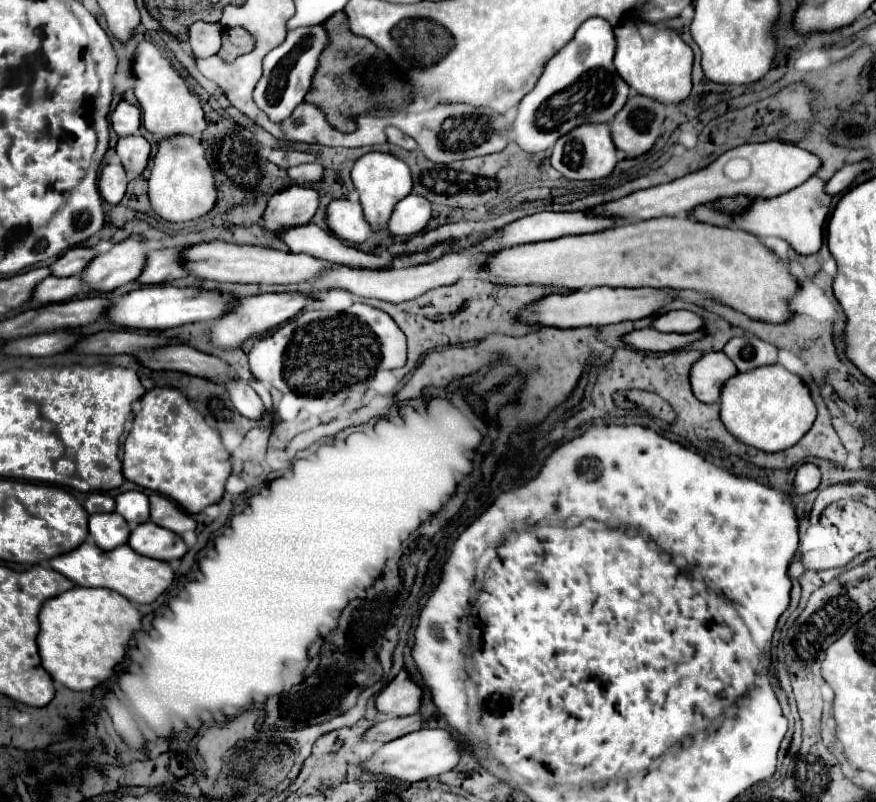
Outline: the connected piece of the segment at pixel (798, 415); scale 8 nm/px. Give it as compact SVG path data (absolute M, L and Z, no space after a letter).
M762 365L746 373L734 375L722 391L720 415L728 431L742 443L762 451L782 451L800 441L816 419L816 405L808 385L784 365Z

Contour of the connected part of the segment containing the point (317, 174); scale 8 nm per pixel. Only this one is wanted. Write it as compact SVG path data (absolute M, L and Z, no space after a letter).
M310 163L310 165L298 165L298 167L292 167L288 169L288 177L294 181L294 183L316 183L322 179L322 165L320 163Z

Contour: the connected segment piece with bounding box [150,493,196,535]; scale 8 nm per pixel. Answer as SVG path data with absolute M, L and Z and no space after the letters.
M156 493L150 495L150 521L174 531L176 535L196 529L194 519L186 511L182 511L176 503L172 503L170 499L156 495Z

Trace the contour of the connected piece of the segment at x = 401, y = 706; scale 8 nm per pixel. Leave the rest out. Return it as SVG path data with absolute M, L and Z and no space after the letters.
M402 669L378 695L376 709L380 715L388 717L408 717L414 715L420 707L422 689L410 681L408 673Z

